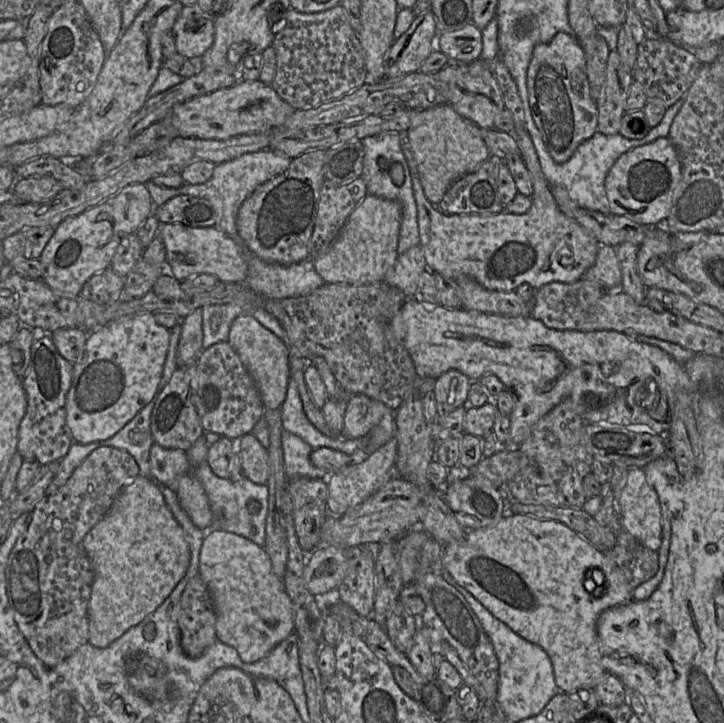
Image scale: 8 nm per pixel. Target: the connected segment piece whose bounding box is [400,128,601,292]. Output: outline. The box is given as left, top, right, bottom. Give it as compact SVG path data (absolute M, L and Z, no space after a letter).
M525 128L514 131L520 154L533 183L532 205L524 214L506 211L482 215L441 213L425 196L406 133L400 134L413 183L419 245L424 253L427 270L451 279L469 276L488 290L509 292L515 291L522 284L529 284L538 290L552 282L577 282L595 263L601 245L559 209Z

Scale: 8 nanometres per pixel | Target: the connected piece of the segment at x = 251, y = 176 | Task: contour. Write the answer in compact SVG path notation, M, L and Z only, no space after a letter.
M271 148L245 153L233 160L217 164L209 180L202 184L188 185L188 189L183 191L183 195L209 200L216 212L215 226L230 237L242 250L242 248L248 247L237 230L237 215L240 206L261 184L285 172L291 161L292 159L284 152Z

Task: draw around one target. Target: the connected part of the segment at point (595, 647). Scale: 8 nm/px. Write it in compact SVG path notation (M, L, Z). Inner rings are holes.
M507 513L493 525L468 530L462 542L444 546L444 569L494 617L548 654L556 685L561 692L571 693L580 688L595 688L607 674L611 674L602 665L596 623L604 611L632 601L633 590L611 557L566 525L554 520ZM594 571L603 574L600 596L593 594L593 590L600 587L596 581L599 574Z

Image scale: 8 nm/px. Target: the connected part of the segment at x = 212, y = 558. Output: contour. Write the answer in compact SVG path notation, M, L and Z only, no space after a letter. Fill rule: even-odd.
M209 529L205 532L203 544L201 546L200 555L199 555L199 574L202 578L203 582L207 586L207 589L210 593L212 603L214 606L215 614L216 614L216 622L215 622L215 634L216 639L228 646L233 647L240 659L244 663L254 663L266 655L268 655L281 641L283 641L286 637L294 633L295 630L295 619L294 619L294 609L292 602L285 591L284 584L282 579L278 578L272 568L272 564L270 562L269 556L263 547L258 546L247 538L244 538L235 533L223 531L220 529Z

